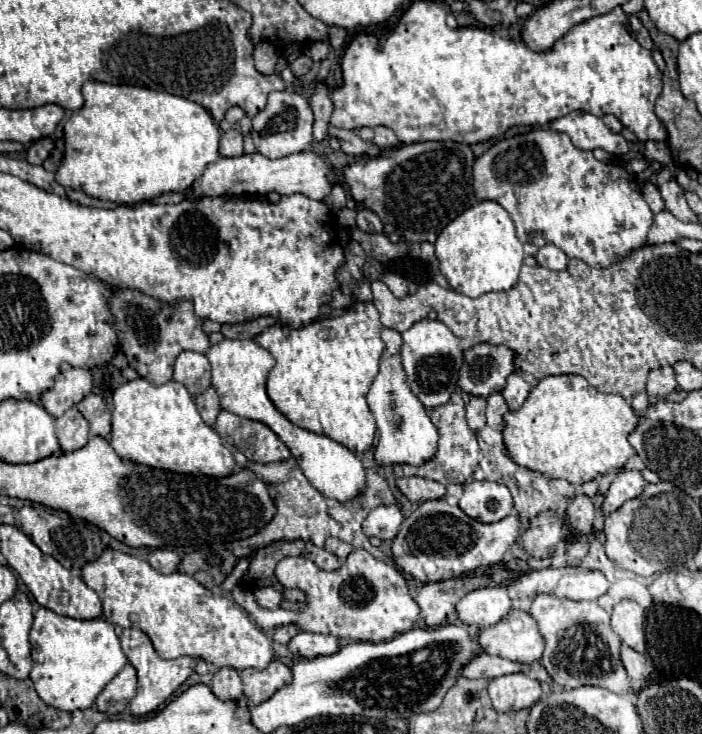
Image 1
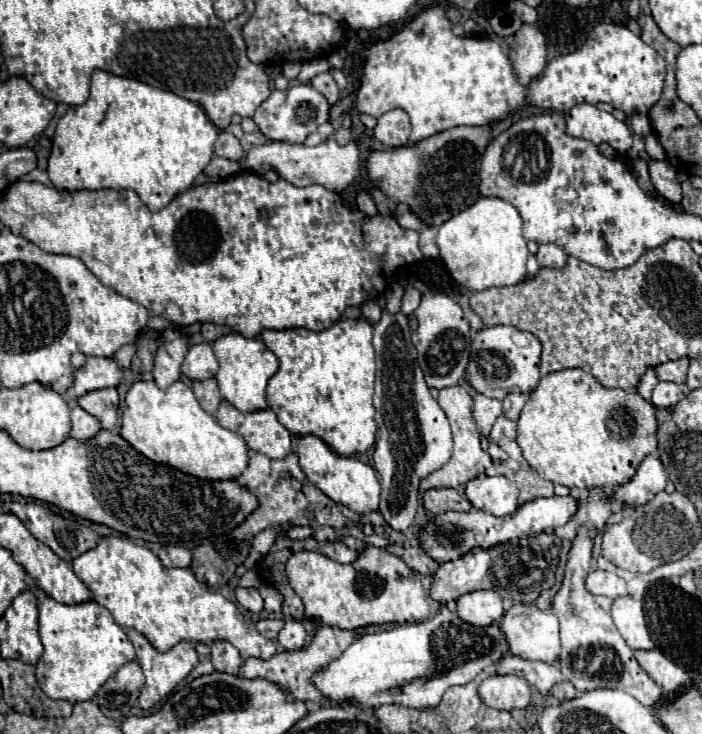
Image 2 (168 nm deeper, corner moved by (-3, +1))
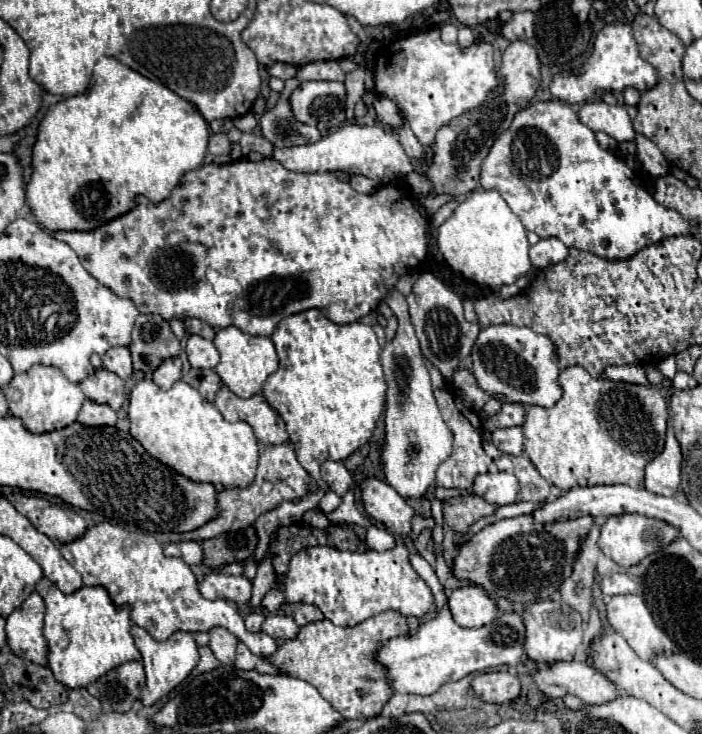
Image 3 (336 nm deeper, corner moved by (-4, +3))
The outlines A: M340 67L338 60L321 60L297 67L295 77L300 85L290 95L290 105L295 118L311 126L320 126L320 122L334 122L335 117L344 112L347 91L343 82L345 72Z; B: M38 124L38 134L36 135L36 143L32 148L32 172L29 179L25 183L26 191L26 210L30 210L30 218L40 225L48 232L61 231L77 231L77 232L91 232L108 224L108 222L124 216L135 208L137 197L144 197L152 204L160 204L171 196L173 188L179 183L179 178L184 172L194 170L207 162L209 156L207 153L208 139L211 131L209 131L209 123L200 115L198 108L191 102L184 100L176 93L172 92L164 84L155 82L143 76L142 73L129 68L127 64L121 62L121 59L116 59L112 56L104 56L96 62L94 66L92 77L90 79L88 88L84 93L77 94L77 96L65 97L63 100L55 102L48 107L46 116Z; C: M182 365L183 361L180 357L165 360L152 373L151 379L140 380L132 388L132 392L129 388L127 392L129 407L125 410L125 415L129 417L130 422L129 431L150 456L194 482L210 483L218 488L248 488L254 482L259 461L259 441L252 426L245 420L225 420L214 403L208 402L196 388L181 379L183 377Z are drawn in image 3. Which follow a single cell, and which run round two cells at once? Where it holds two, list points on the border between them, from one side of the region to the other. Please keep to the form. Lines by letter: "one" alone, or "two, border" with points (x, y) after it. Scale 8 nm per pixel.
A: two, border (342, 81), (317, 79), (300, 83)
B: one
C: two, border (150, 379), (162, 389), (168, 389), (178, 379), (181, 379)

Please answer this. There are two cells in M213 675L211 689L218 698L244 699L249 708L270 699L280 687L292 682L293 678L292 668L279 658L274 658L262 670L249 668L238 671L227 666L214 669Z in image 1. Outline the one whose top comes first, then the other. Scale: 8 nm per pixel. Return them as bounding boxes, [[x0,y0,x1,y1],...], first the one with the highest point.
[[240,658,293,708],[211,667,243,700]]

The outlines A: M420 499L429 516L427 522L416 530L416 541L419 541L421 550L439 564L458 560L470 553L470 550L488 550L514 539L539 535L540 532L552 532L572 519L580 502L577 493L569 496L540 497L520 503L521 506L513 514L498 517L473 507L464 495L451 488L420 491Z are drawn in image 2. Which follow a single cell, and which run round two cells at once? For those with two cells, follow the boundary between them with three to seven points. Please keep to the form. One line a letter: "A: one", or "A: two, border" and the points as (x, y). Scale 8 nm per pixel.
A: two, border (474, 507), (467, 510), (448, 509), (441, 513), (429, 515)

